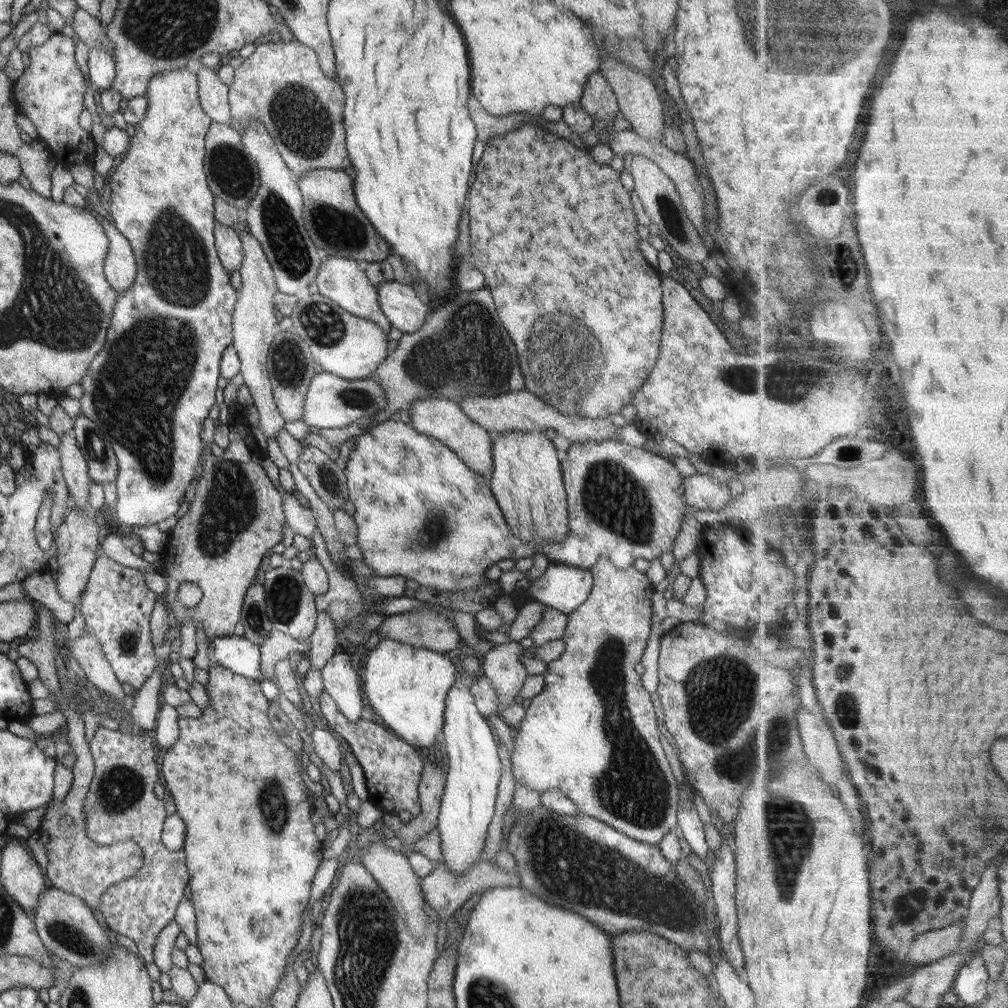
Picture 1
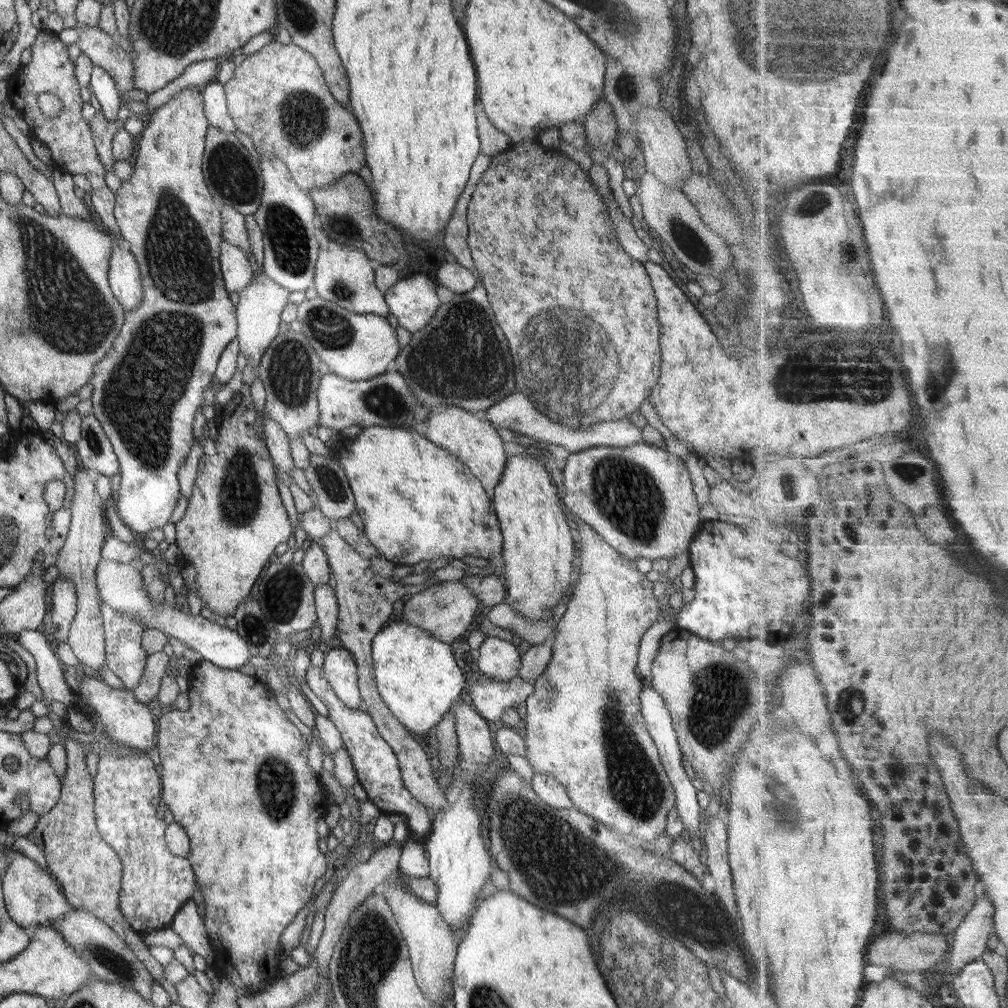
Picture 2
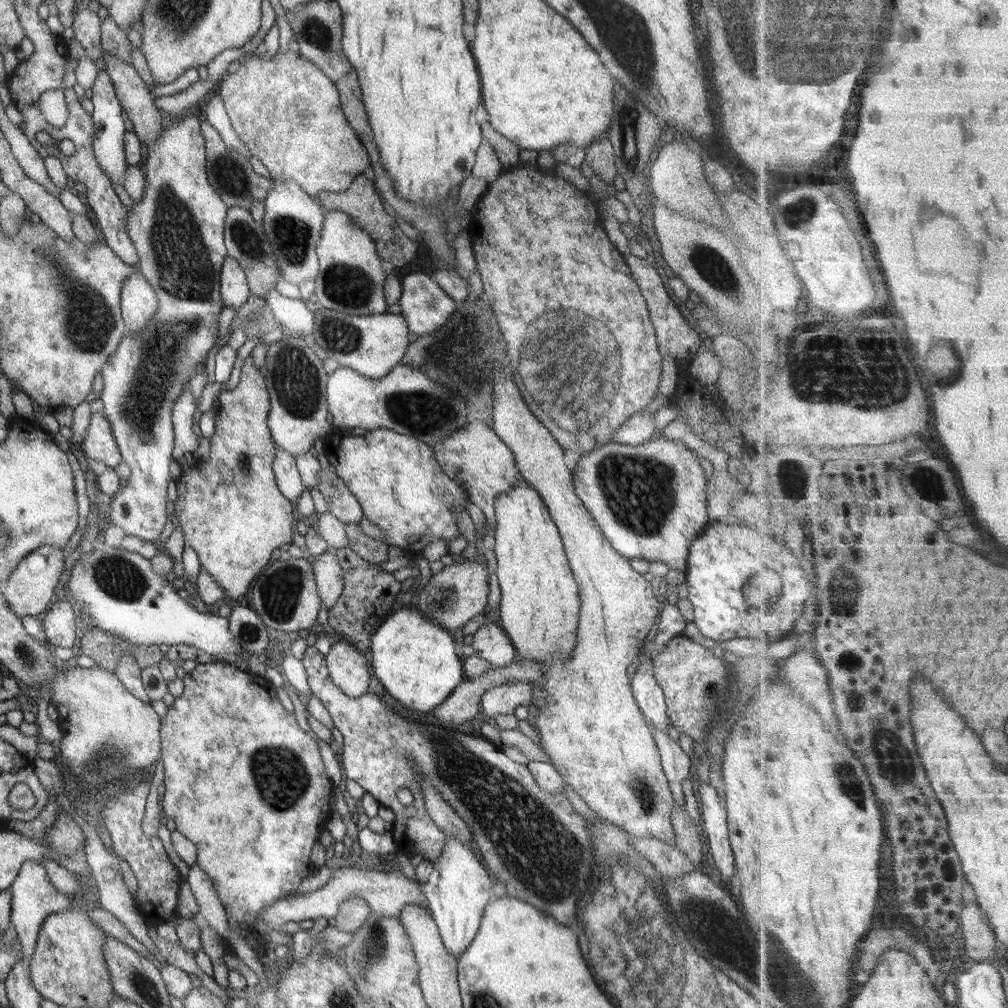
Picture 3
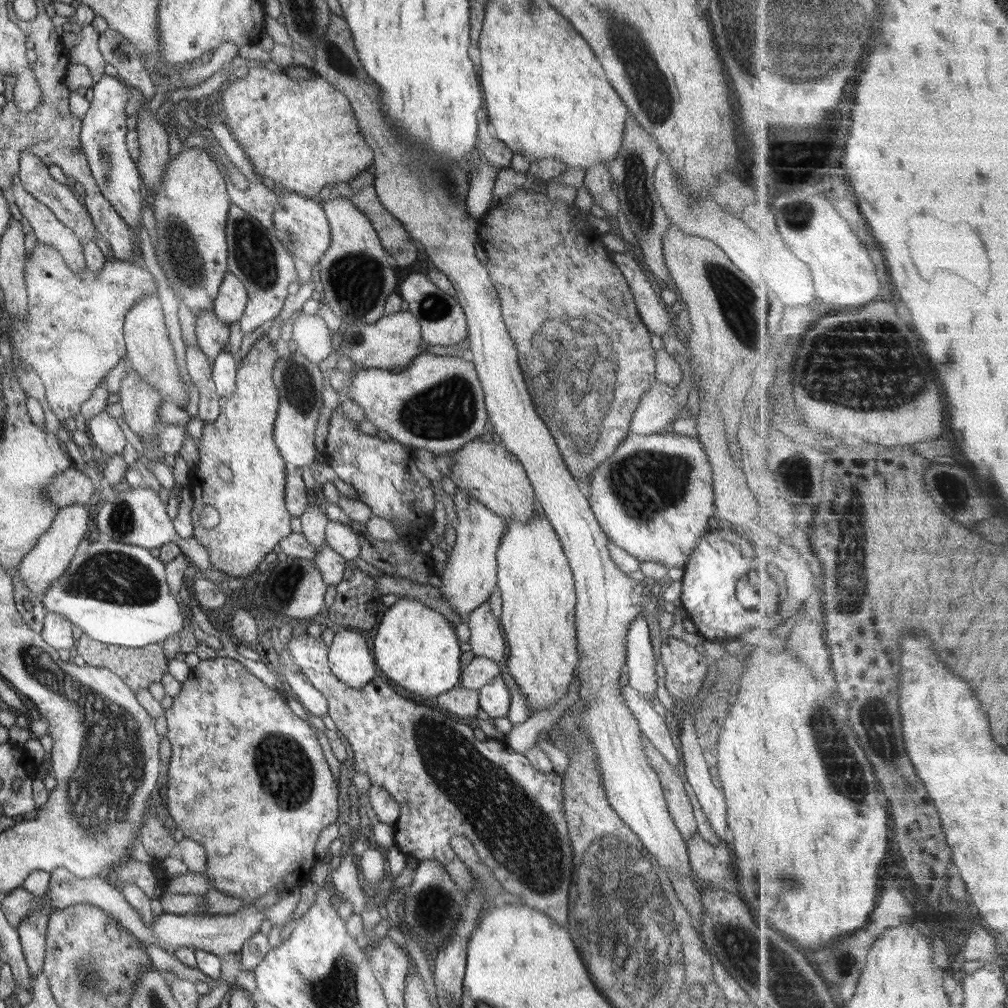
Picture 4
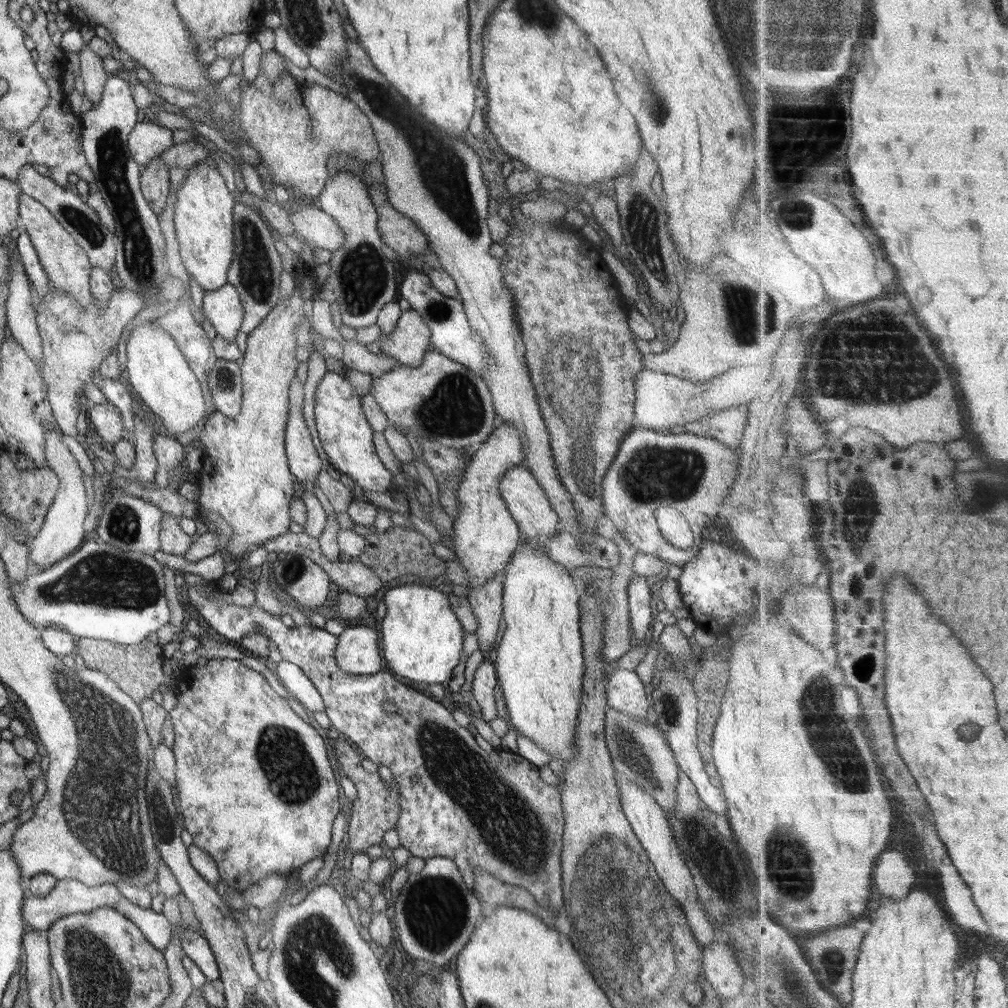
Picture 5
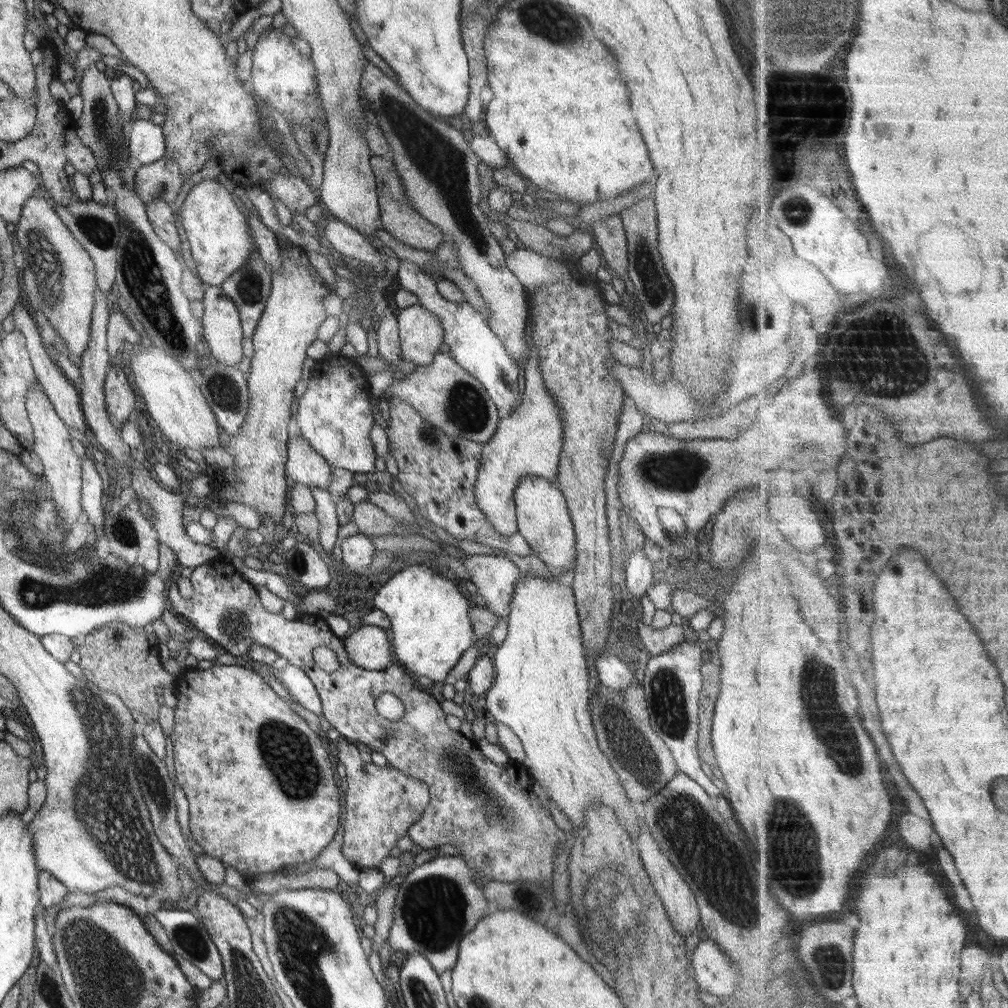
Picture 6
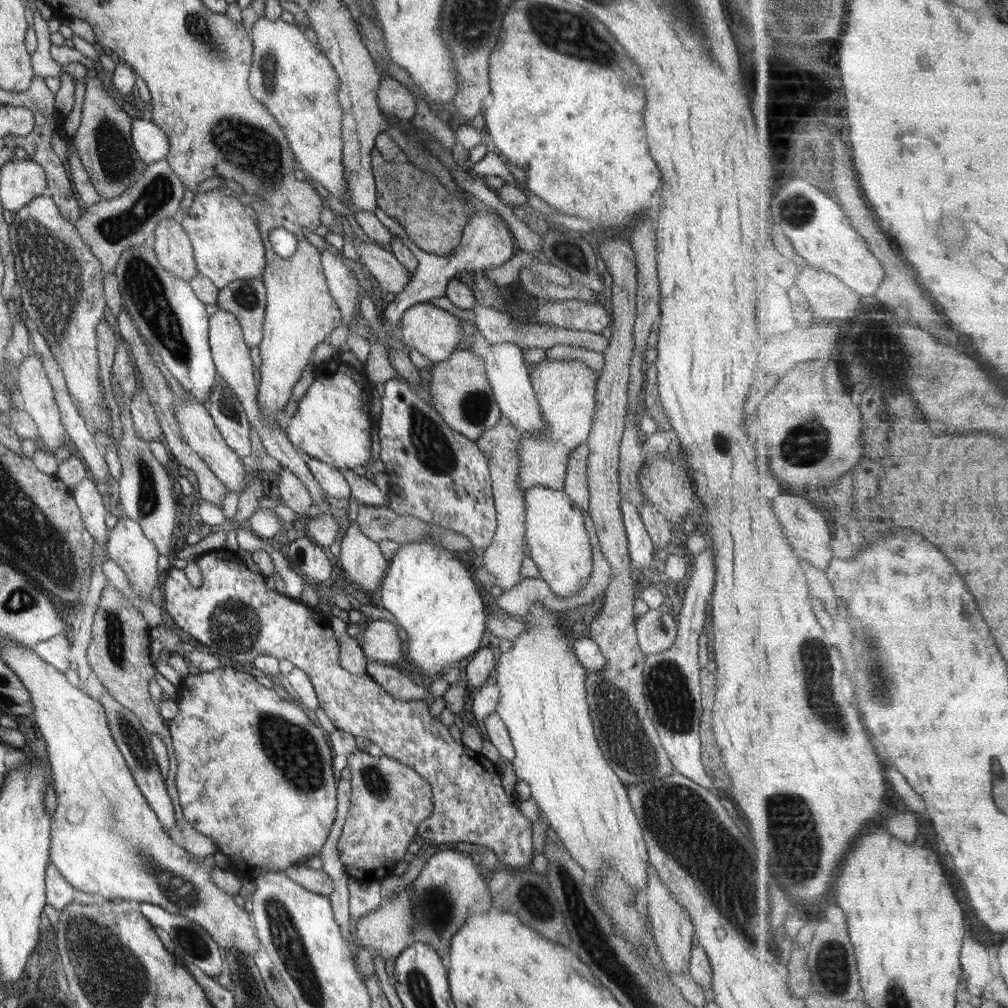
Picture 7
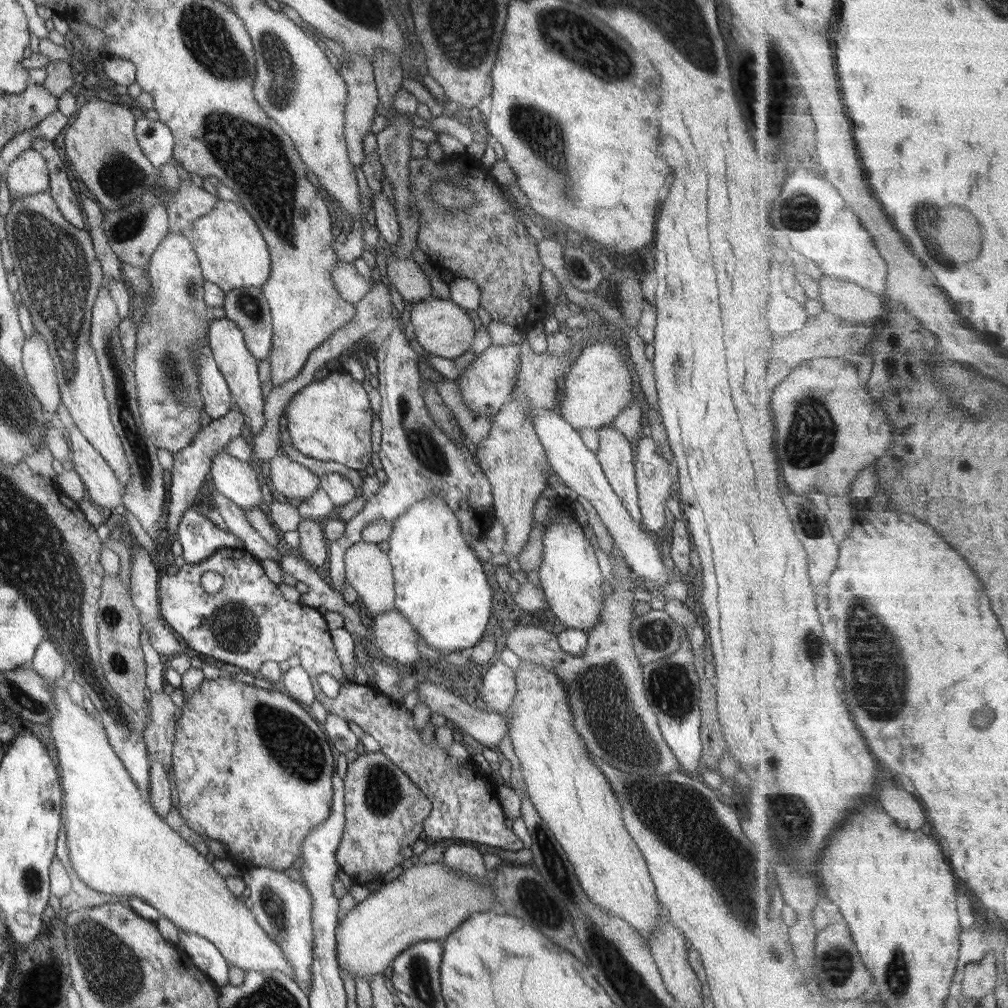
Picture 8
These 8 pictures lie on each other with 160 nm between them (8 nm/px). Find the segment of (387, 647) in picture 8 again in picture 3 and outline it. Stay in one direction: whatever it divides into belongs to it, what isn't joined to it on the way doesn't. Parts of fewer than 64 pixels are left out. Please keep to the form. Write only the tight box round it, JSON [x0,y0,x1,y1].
[324,639,369,698]

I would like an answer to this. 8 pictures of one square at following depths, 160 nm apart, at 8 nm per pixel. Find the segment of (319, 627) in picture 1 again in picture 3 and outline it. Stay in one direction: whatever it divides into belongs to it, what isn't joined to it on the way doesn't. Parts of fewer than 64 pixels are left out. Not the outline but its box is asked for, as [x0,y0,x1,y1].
[305,550,343,608]

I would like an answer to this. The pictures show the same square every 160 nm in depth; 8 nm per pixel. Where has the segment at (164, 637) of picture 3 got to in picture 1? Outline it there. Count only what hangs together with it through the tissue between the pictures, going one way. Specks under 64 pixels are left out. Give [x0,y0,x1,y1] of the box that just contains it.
[208,635,260,682]

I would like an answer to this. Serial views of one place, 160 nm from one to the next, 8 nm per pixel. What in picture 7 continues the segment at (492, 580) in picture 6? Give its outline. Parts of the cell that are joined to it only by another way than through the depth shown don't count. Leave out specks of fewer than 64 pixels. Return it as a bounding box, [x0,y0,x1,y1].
[475,419,526,591]

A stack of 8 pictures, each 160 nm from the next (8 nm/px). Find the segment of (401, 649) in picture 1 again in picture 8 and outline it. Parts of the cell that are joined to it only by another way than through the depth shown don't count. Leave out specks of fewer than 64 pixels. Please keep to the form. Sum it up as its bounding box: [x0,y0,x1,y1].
[386,496,491,655]

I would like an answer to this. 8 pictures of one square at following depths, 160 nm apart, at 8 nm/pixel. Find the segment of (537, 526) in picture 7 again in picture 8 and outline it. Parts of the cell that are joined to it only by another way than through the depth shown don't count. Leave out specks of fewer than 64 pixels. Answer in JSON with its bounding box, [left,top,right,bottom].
[533,498,604,632]

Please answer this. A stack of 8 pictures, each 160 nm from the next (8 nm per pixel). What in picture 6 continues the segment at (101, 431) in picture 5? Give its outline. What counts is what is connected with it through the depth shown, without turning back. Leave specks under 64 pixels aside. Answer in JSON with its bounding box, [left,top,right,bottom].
[104,365,135,427]

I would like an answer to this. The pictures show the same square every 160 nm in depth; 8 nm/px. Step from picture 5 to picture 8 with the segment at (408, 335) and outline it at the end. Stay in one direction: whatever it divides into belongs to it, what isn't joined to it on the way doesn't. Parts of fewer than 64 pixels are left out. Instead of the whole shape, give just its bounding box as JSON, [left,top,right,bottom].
[410,298,475,359]

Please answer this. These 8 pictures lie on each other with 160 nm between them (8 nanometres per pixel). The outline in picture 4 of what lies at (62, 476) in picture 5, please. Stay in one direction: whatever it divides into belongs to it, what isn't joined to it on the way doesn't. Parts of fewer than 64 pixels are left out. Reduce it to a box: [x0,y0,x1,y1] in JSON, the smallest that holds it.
[16,504,89,598]

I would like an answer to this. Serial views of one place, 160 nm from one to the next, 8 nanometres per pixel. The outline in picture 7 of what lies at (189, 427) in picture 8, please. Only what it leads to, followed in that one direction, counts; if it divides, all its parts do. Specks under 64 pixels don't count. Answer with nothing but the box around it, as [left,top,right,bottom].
[128,217,198,442]

